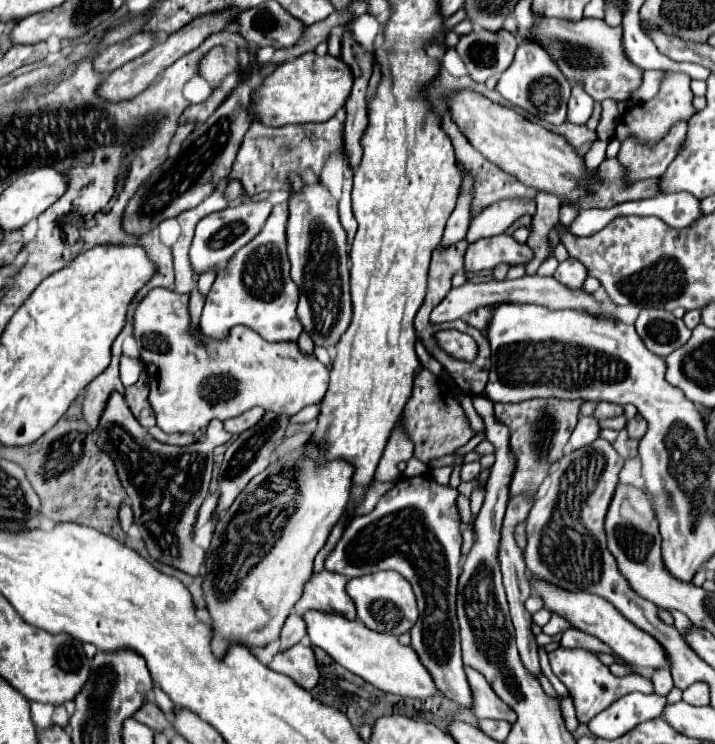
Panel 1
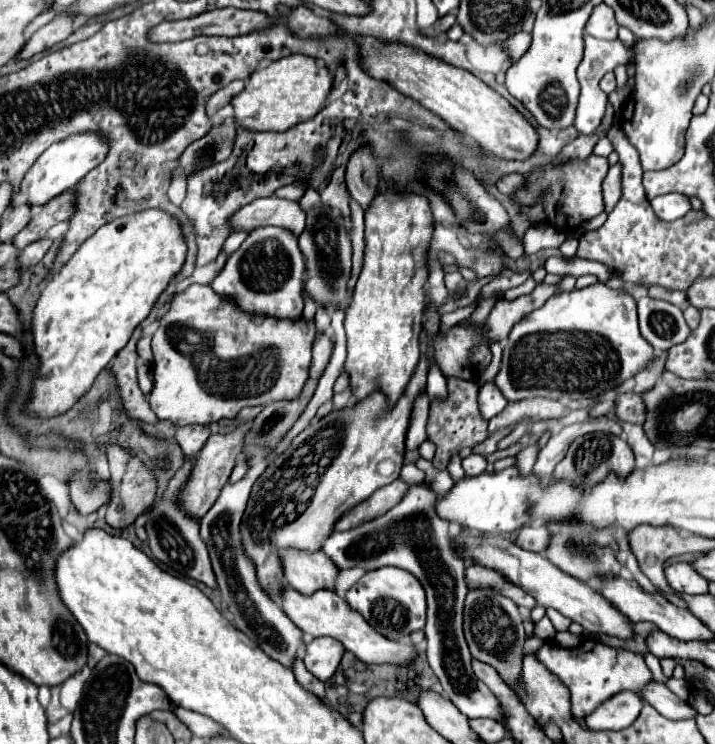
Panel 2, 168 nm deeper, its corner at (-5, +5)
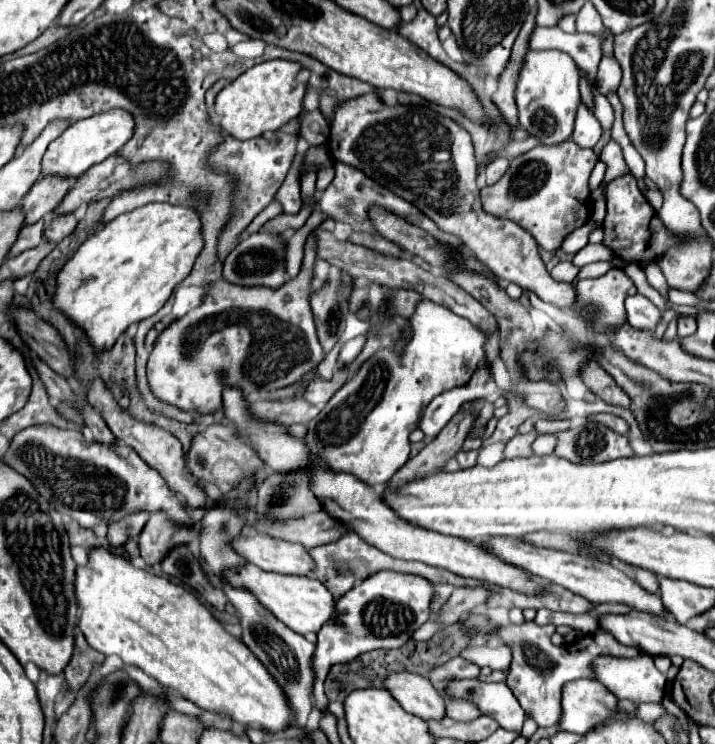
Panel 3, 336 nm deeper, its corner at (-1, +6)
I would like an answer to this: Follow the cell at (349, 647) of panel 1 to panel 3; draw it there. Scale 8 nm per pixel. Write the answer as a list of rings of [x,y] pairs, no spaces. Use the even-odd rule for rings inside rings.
[[[246,564],[238,570],[228,572],[226,578],[232,586],[244,586],[244,588],[252,590],[264,608],[268,608],[278,620],[282,620],[288,628],[292,628],[298,634],[320,632],[320,628],[326,622],[340,624],[334,596],[320,580],[316,580],[312,576],[286,576],[286,574],[266,572],[262,568],[256,568],[254,564]]]

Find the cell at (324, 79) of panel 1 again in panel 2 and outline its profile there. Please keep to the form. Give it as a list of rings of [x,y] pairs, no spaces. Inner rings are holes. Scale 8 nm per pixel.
[[[288,55],[254,71],[244,89],[230,99],[234,119],[248,131],[286,131],[292,125],[312,119],[332,89],[332,73],[308,55]]]

